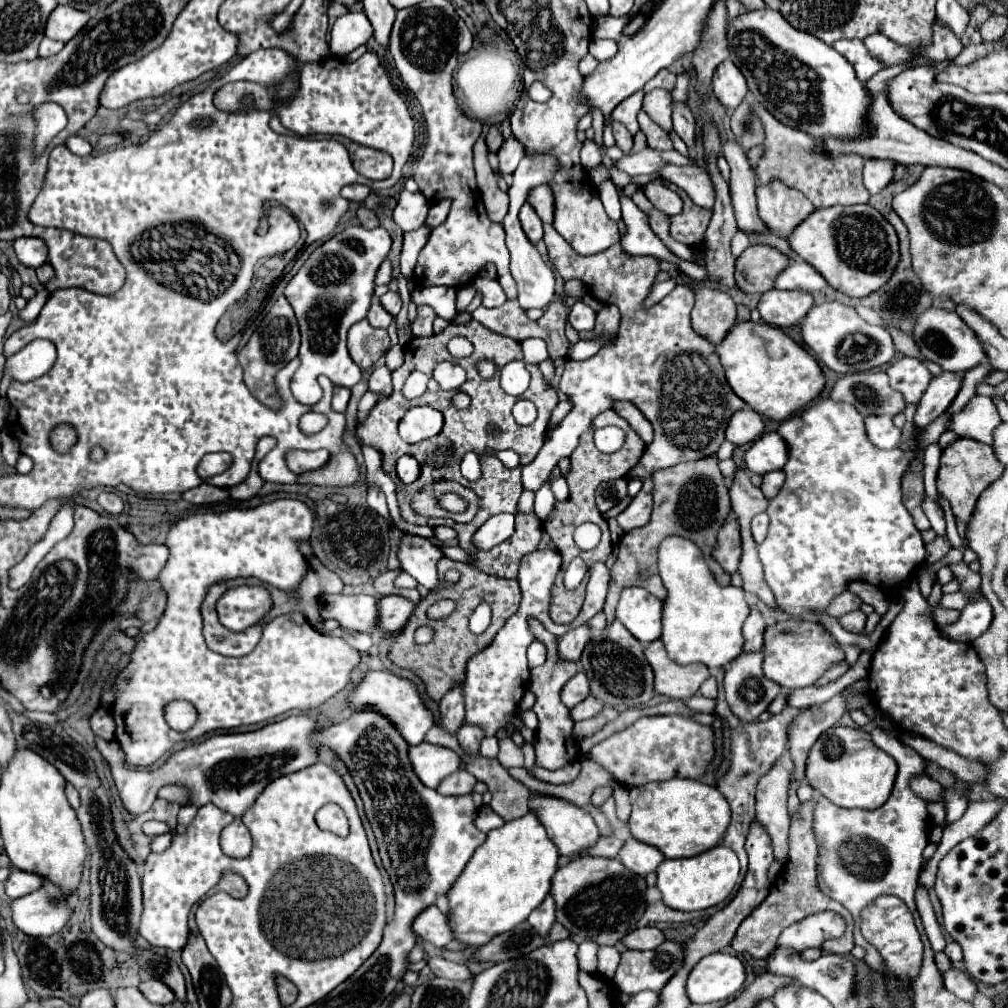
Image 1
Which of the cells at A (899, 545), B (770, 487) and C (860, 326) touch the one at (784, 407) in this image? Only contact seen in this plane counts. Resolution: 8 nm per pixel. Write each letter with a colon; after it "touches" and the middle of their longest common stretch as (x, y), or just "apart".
A: touches (800, 410)
B: apart
C: touches (813, 355)

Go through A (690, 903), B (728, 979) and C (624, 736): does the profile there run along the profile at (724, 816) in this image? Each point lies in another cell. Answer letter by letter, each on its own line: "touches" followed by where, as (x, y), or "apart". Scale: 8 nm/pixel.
A: touches (693, 856)
B: apart
C: touches (664, 780)

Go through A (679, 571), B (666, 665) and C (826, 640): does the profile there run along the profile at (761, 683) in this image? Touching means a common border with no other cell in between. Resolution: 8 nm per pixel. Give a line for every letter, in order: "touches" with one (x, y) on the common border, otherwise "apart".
A: touches (733, 660)
B: apart
C: touches (764, 673)

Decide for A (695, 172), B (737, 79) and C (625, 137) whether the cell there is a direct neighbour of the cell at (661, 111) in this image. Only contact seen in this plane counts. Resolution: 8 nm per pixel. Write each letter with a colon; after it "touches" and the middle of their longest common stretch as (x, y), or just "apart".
A: apart
B: apart
C: apart

